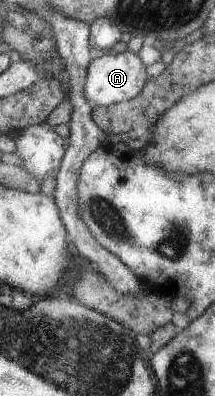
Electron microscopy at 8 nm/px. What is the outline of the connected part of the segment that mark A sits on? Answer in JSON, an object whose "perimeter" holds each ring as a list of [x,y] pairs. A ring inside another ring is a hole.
{"perimeter":[[[126,51],[121,55],[109,54],[96,59],[89,69],[89,76],[86,82],[86,97],[88,101],[96,107],[110,107],[116,103],[130,101],[138,97],[148,85],[148,68],[144,64],[144,60],[134,54],[134,52]]]}

